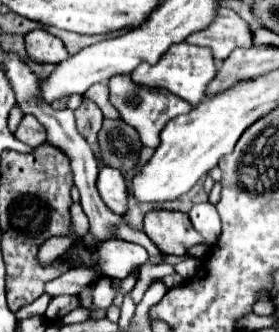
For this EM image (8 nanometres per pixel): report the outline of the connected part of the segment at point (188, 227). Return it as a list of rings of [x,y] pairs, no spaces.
[[[154,209],[146,213],[144,217],[144,233],[150,237],[150,241],[166,255],[184,255],[192,245],[204,243],[202,235],[192,227],[190,217],[180,211],[166,211],[166,209]]]

